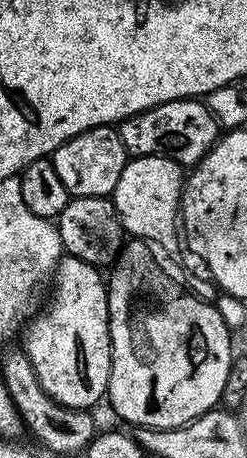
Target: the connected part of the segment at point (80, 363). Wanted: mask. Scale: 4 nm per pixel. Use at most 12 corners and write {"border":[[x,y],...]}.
{"border":[[62,257],[24,357],[59,404],[106,397],[113,345],[102,271]]}

